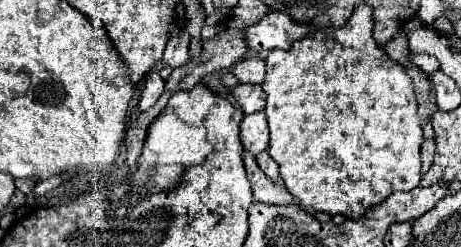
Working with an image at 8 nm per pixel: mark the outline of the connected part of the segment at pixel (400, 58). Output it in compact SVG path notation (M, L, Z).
M401 29L401 33L397 33L387 45L385 45L385 53L397 61L397 63L409 63L409 49L407 49L407 33L405 29Z

